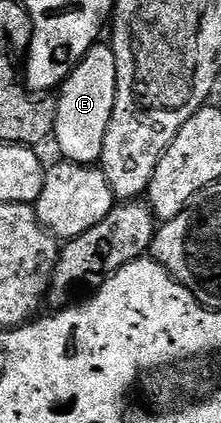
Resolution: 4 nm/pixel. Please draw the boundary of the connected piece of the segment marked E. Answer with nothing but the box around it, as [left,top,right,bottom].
[54,44,117,166]

